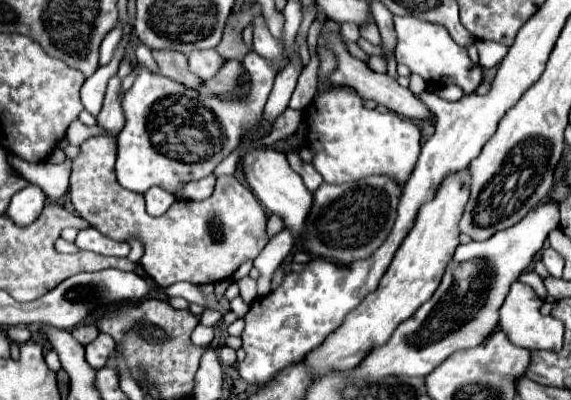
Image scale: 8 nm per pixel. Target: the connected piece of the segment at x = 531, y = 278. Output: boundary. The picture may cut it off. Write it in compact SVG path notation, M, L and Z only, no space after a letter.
M535 271L523 273L523 275L519 277L519 281L521 281L521 283L527 283L529 287L533 287L533 291L537 293L539 299L545 299L545 297L547 297L547 289L545 289L545 285L543 285L543 279L541 279Z

